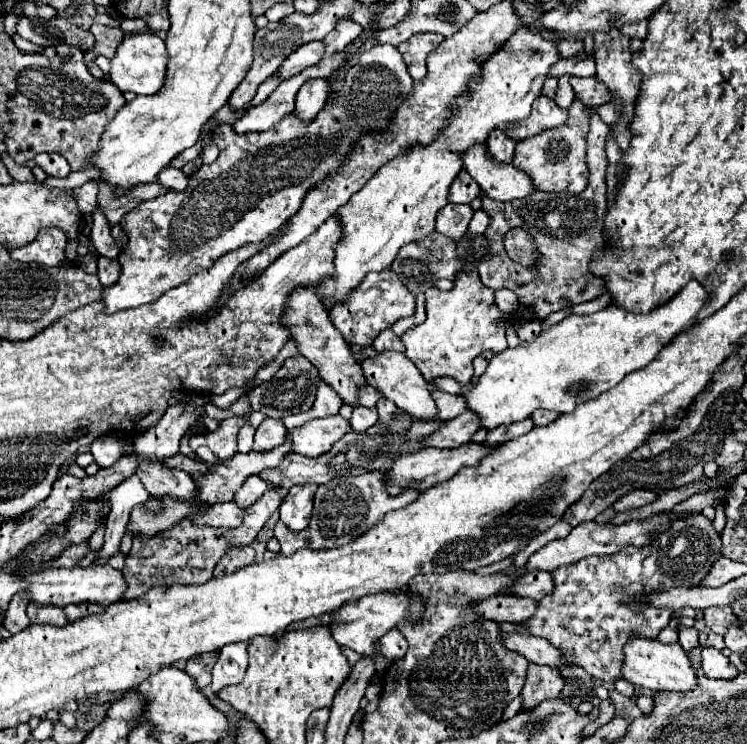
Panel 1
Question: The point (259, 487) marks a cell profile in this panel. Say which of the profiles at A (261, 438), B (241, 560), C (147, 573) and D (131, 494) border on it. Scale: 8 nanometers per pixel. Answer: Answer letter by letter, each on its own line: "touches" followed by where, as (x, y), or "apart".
A: apart
B: apart
C: touches (257, 499)
D: apart

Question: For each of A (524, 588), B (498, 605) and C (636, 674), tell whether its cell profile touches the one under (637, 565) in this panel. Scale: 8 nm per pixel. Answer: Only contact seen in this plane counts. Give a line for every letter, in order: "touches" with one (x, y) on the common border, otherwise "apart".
A: touches (551, 589)
B: touches (532, 612)
C: touches (625, 645)

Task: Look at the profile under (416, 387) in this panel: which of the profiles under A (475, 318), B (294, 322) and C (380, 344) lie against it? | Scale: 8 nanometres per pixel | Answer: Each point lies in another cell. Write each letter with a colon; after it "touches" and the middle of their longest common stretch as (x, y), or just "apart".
A: touches (415, 366)
B: touches (362, 373)
C: touches (391, 350)

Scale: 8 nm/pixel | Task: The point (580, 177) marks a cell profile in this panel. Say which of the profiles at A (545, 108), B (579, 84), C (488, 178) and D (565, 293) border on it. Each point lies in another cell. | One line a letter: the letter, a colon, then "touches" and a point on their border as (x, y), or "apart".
A: touches (547, 129)
B: touches (583, 104)
C: touches (525, 174)
D: touches (585, 162)

